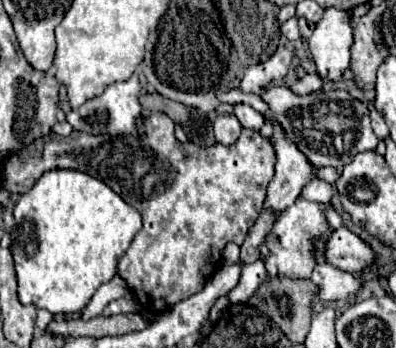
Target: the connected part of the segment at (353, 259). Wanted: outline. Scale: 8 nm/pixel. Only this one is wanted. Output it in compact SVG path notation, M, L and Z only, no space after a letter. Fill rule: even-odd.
M343 226L329 236L325 258L331 266L339 270L361 274L367 268L371 268L377 254L371 250L371 246L361 236L357 236L347 226Z

